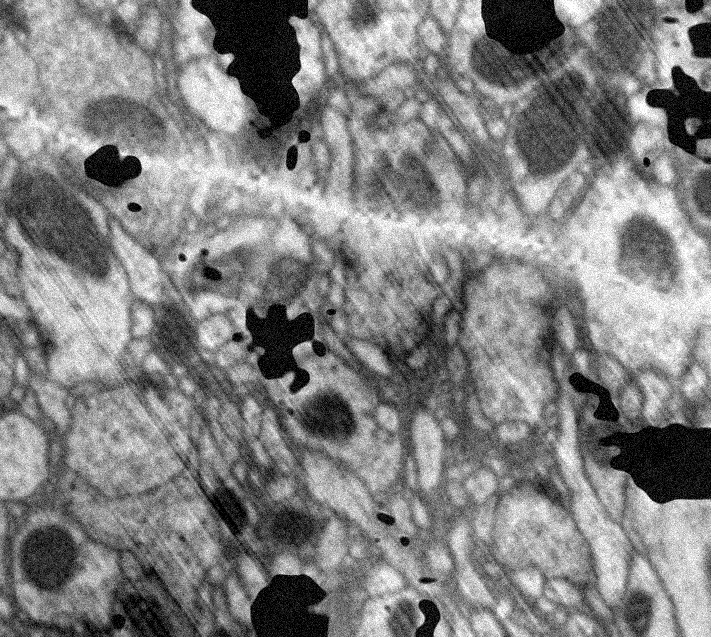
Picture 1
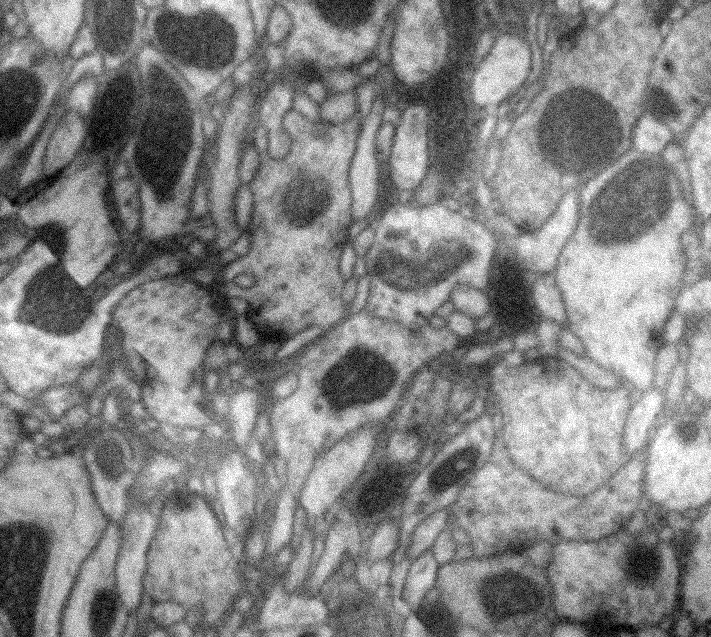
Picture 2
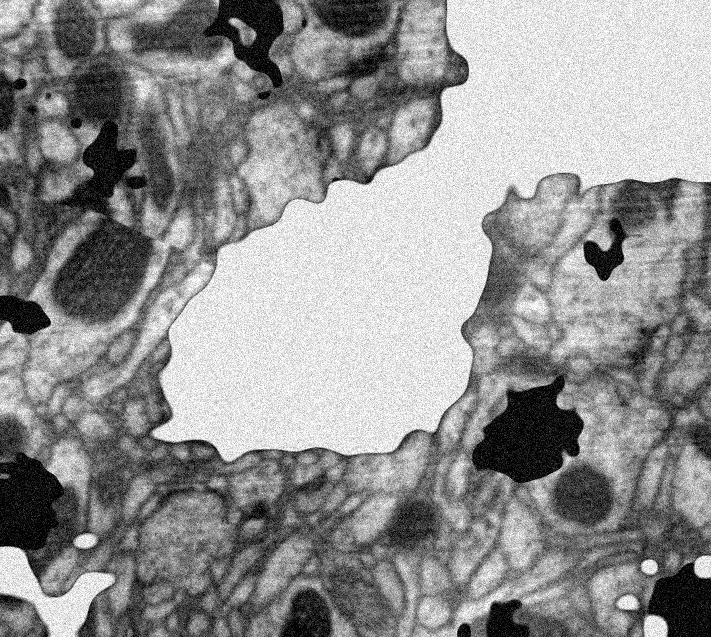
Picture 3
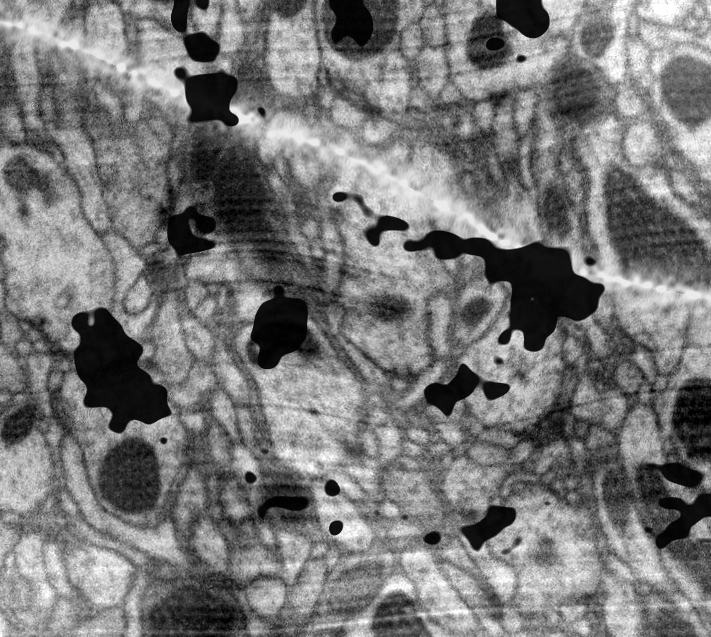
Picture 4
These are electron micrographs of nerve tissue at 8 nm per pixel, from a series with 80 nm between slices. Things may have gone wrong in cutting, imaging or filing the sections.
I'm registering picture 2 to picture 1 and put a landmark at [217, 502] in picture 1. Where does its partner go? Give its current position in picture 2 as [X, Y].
[463, 469]

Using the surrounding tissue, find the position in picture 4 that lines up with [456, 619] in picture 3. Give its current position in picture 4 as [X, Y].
[249, 602]

